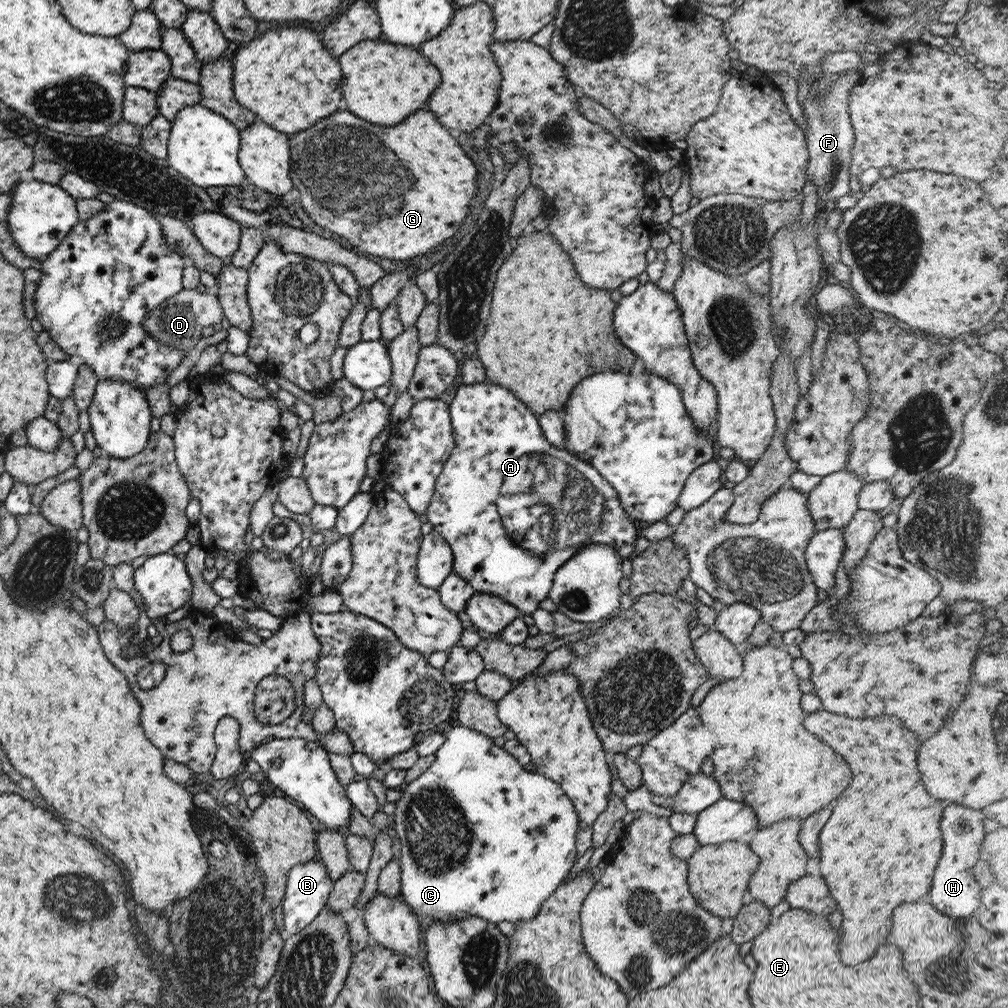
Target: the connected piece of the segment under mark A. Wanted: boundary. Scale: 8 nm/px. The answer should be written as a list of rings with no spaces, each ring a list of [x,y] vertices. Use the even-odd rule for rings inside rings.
[[[485,381],[477,384],[461,384],[456,389],[453,399],[448,401],[448,413],[454,445],[446,461],[443,462],[439,476],[436,478],[431,500],[424,514],[429,524],[432,524],[432,531],[440,534],[443,540],[450,546],[451,556],[453,556],[452,573],[467,582],[468,586],[473,588],[475,593],[481,592],[481,594],[497,596],[504,603],[516,606],[520,614],[530,615],[534,610],[537,610],[539,601],[547,599],[555,570],[558,570],[559,566],[562,566],[566,560],[569,560],[573,552],[579,550],[581,546],[585,546],[588,543],[606,544],[619,554],[621,560],[626,560],[634,553],[634,540],[639,535],[639,533],[636,533],[637,525],[627,516],[626,512],[623,512],[615,490],[611,488],[611,485],[604,480],[593,466],[586,462],[577,458],[569,460],[563,457],[553,458],[551,454],[545,453],[551,448],[552,444],[547,442],[547,439],[543,436],[537,416],[510,390],[503,390],[501,386],[495,386],[495,384],[485,384]]]

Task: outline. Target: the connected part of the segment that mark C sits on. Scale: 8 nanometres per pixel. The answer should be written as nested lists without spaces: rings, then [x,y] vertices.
[[[461,725],[451,727],[444,734],[444,741],[434,752],[433,762],[415,780],[408,782],[400,791],[401,796],[395,801],[391,821],[395,829],[396,851],[401,872],[399,890],[401,898],[423,920],[449,922],[476,916],[492,922],[517,922],[533,918],[540,902],[543,902],[562,882],[576,861],[575,836],[578,833],[578,816],[572,802],[566,797],[561,787],[537,772],[525,771],[523,767],[503,747],[497,746],[492,739]]]

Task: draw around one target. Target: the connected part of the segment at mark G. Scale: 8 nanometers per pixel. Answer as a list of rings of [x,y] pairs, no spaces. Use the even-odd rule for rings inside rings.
[[[339,110],[329,114],[327,118],[315,122],[313,126],[305,128],[305,130],[295,131],[288,135],[289,142],[289,178],[291,179],[294,190],[298,193],[299,205],[305,210],[307,216],[313,222],[328,231],[335,232],[339,236],[343,236],[349,241],[351,246],[358,248],[365,256],[378,260],[378,258],[389,258],[389,260],[409,260],[425,254],[429,250],[434,249],[441,244],[446,238],[449,238],[457,231],[468,213],[469,200],[475,194],[476,170],[475,164],[465,155],[457,141],[449,136],[446,128],[443,128],[437,118],[431,112],[423,112],[423,110],[415,110],[415,114],[411,114],[409,118],[405,118],[403,122],[399,122],[397,126],[373,126],[369,122],[363,122],[361,118]],[[355,166],[365,166],[363,170],[355,168]]]

